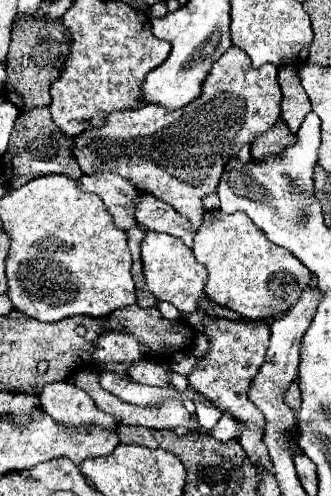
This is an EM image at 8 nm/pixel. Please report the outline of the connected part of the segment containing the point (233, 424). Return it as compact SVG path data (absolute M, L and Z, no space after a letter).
M224 414L210 434L216 440L222 440L222 442L226 442L226 440L238 440L238 420L234 420L232 416Z

